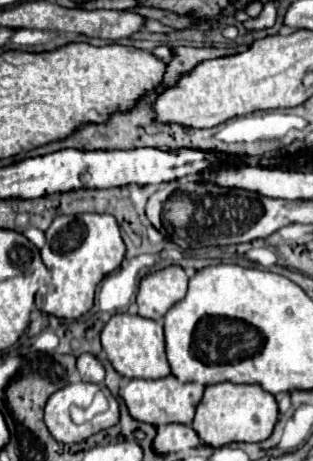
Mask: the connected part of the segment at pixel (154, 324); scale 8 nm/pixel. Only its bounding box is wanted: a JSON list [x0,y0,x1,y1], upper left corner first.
[100,313,170,379]

